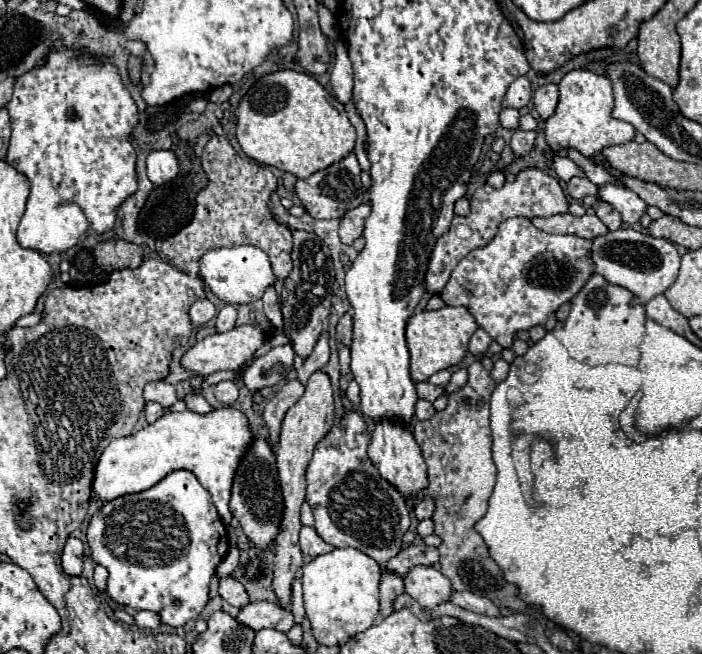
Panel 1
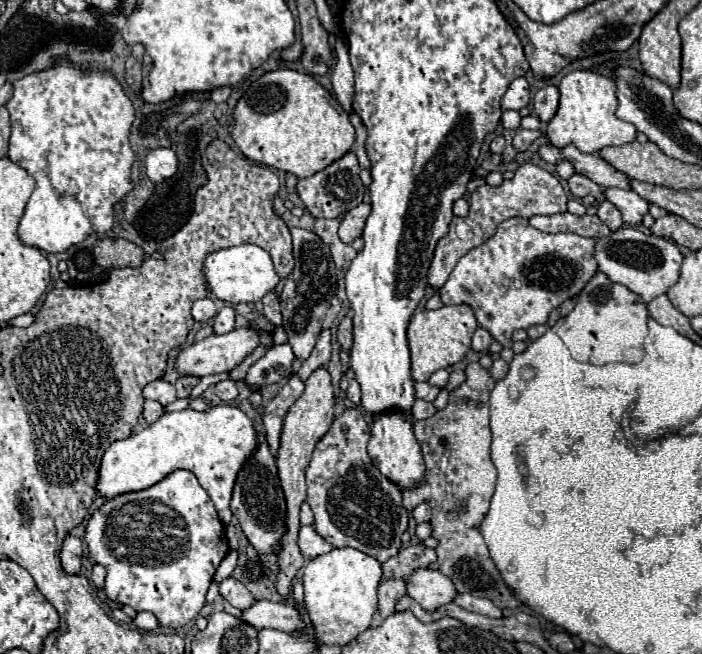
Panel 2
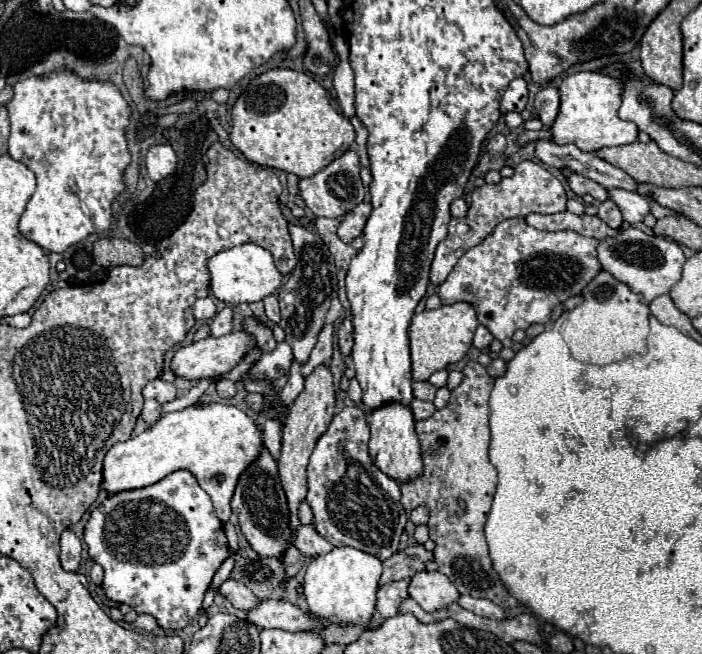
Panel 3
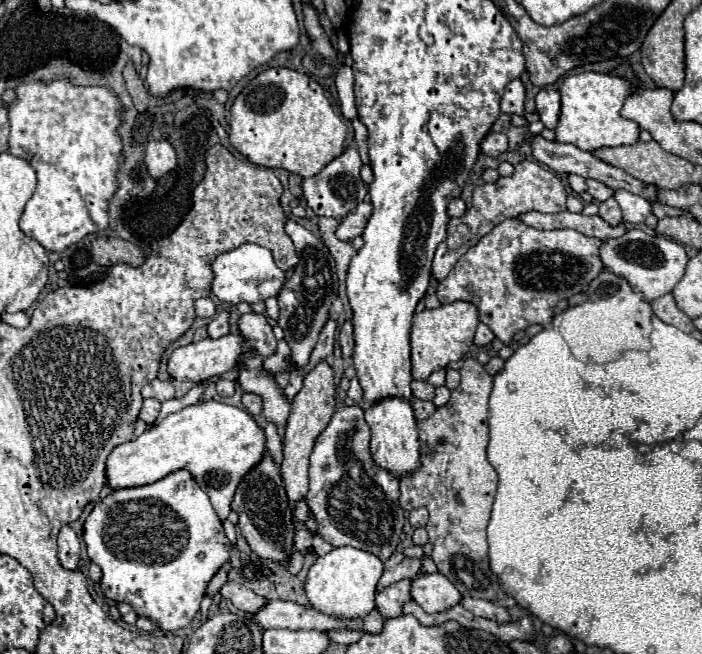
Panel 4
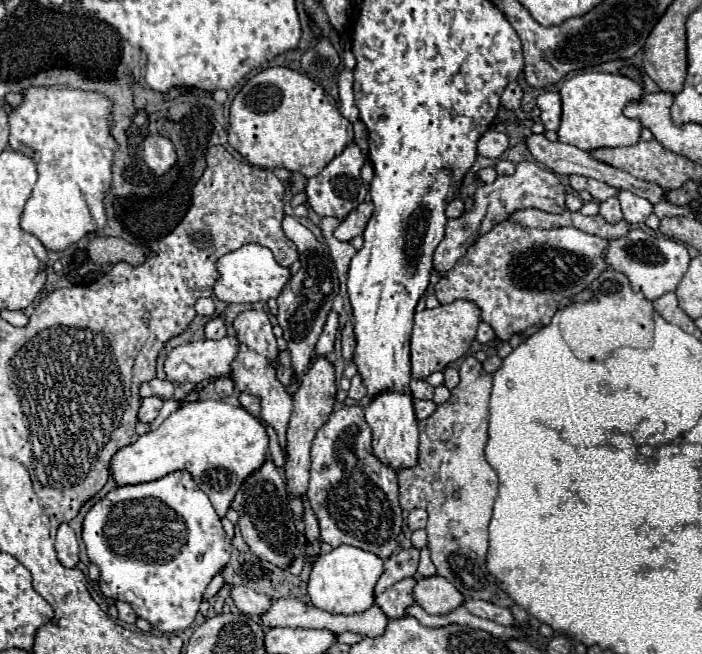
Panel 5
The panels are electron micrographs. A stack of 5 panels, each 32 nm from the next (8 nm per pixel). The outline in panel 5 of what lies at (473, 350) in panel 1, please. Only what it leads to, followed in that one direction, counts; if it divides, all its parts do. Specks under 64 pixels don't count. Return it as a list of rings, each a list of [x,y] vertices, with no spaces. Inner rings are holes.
[[[480,322],[480,326],[478,326],[478,334],[476,334],[476,342],[480,342],[480,344],[488,344],[488,342],[494,340],[494,338],[496,338],[494,330],[492,330],[486,322]]]

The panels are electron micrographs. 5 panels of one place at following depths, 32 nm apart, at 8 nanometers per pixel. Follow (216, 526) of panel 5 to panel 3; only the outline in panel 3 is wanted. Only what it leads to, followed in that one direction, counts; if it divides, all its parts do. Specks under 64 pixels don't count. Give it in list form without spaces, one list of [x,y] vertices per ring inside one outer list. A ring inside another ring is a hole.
[[[176,470],[164,480],[140,490],[126,490],[108,496],[90,514],[84,540],[88,544],[90,558],[104,568],[104,594],[118,604],[132,606],[138,614],[152,614],[158,626],[166,630],[184,628],[194,620],[202,608],[212,576],[230,556],[224,526],[216,516],[212,500],[188,470]]]

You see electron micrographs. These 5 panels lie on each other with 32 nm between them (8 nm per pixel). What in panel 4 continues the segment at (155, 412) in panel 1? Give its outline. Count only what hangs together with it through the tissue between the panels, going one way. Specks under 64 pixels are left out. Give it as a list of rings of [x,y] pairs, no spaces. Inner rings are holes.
[[[150,398],[150,400],[144,400],[144,406],[140,410],[140,418],[146,422],[146,424],[154,424],[156,418],[160,414],[160,402]]]

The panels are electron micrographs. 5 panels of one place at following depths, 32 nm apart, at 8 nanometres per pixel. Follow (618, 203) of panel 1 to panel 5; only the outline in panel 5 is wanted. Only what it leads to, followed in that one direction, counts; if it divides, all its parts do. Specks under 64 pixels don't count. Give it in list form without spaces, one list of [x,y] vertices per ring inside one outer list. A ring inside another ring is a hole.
[[[620,190],[616,198],[620,200],[622,214],[628,224],[640,224],[652,214],[652,204],[646,198],[640,198],[628,190]]]

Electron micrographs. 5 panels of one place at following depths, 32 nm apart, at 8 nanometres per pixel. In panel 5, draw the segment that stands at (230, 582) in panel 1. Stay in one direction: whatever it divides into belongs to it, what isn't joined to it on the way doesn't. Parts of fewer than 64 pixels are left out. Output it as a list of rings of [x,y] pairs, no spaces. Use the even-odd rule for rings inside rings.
[[[232,584],[222,586],[222,590],[218,594],[222,598],[232,598],[236,608],[248,616],[258,616],[258,614],[266,612],[272,602],[272,598],[268,598],[264,594],[258,594],[250,588],[244,588],[244,586],[232,586]]]

